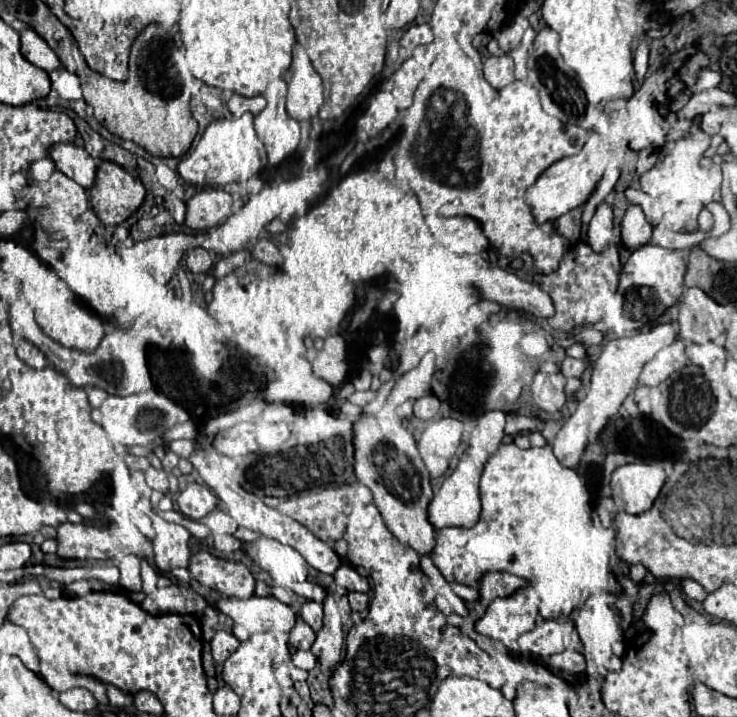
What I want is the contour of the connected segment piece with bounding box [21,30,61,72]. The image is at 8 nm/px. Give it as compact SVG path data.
M33 30L21 32L21 52L31 64L35 64L37 68L43 68L45 72L61 68L59 58L53 54L53 50Z

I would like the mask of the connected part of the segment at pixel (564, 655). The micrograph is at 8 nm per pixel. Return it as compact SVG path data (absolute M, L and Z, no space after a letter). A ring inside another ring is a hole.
M563 650L559 654L553 654L549 658L549 664L553 668L559 670L567 670L567 672L583 672L585 670L585 656L581 652L571 652L571 650Z

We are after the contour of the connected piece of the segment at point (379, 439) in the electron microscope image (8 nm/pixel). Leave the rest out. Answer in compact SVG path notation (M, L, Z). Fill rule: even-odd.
M361 414L353 426L355 444L355 476L373 492L377 506L389 532L403 544L411 546L419 556L429 556L435 548L437 528L429 520L429 504L433 498L431 478L415 448L413 434L399 422L383 424L373 416Z

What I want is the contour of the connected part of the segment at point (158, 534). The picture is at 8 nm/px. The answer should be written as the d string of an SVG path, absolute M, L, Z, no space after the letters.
M153 518L155 538L153 538L153 560L159 572L167 574L173 568L187 568L191 560L189 540L191 534L179 526L165 522L161 518Z

